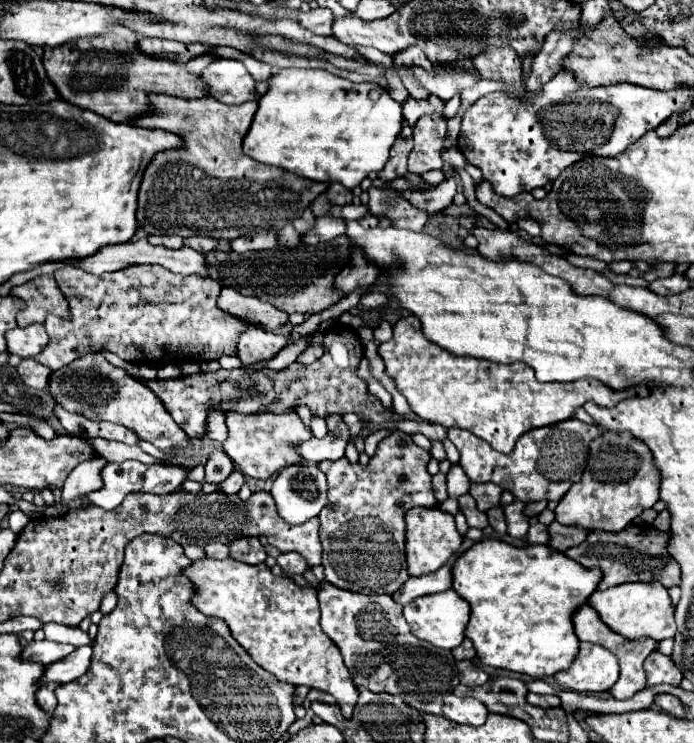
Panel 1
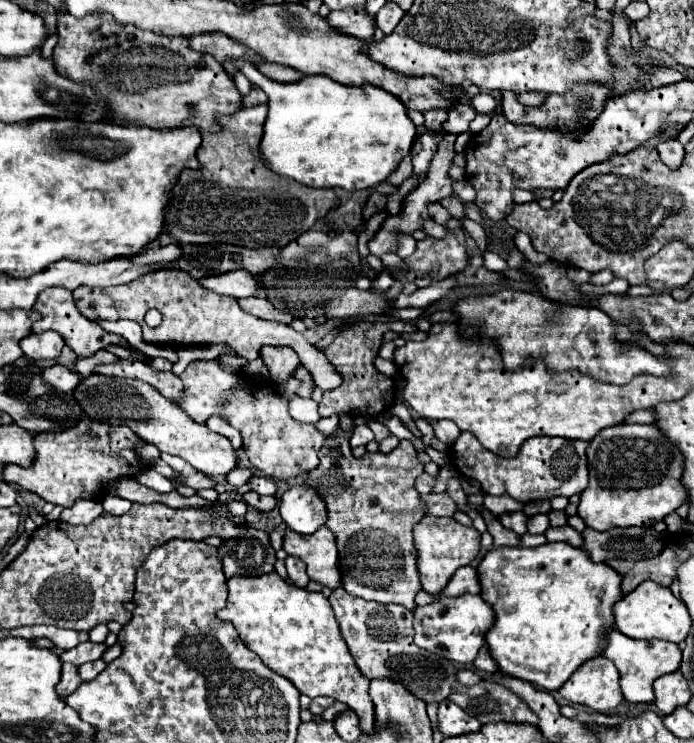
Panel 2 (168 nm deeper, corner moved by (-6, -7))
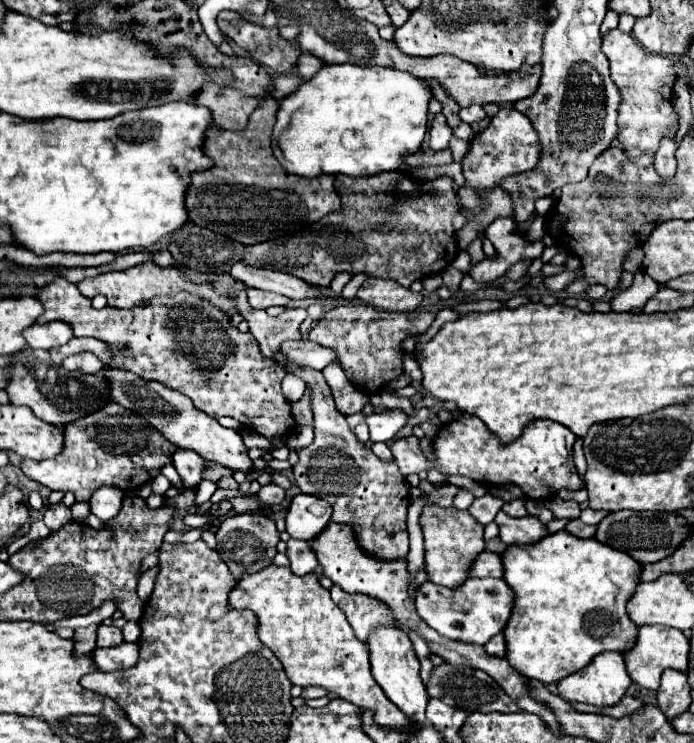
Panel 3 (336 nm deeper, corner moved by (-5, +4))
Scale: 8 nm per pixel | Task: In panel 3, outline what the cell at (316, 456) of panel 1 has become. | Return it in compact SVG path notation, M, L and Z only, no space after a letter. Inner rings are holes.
M401 409L387 411L387 413L373 413L365 419L365 423L369 425L371 441L393 439L393 435L405 425L405 421L407 421L407 415Z

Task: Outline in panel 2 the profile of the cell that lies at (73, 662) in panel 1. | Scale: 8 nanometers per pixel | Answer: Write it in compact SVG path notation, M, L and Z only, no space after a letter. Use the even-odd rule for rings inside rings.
M96 660L96 662L86 662L86 664L82 664L80 666L80 676L82 676L82 680L92 680L92 678L96 678L104 668L106 668L108 664L104 662L104 660Z

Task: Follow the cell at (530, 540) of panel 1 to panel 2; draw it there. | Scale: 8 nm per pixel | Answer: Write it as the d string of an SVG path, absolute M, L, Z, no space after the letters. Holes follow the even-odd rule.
M562 526L562 528L548 528L546 530L546 538L548 542L566 542L570 546L580 546L584 540L582 540L582 534L576 532L574 528L570 526Z

